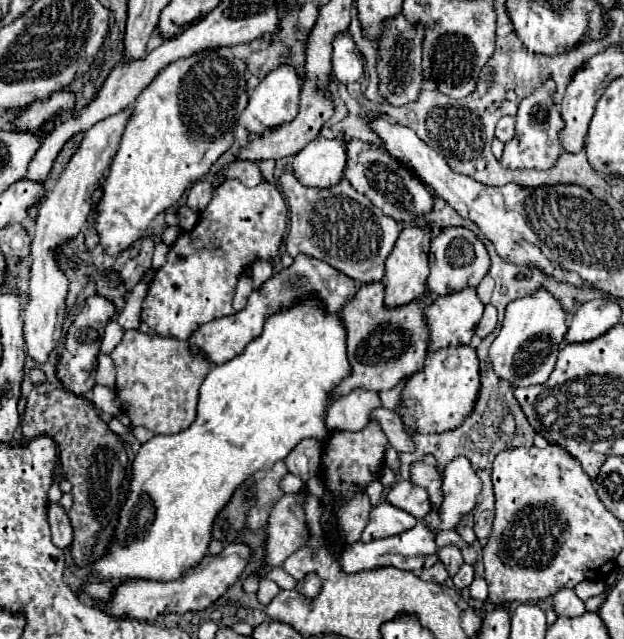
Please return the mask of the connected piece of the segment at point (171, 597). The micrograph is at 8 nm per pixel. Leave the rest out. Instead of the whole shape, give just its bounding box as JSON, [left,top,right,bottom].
[94,542,252,622]

